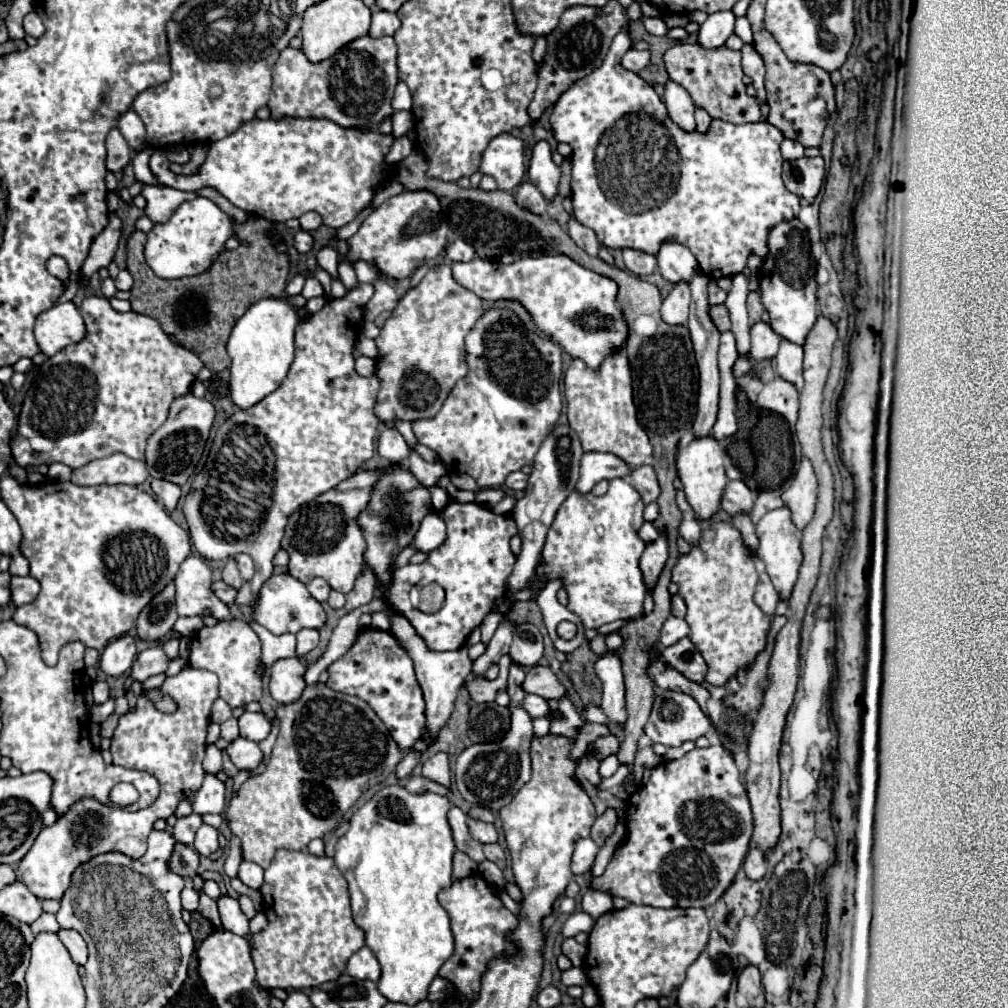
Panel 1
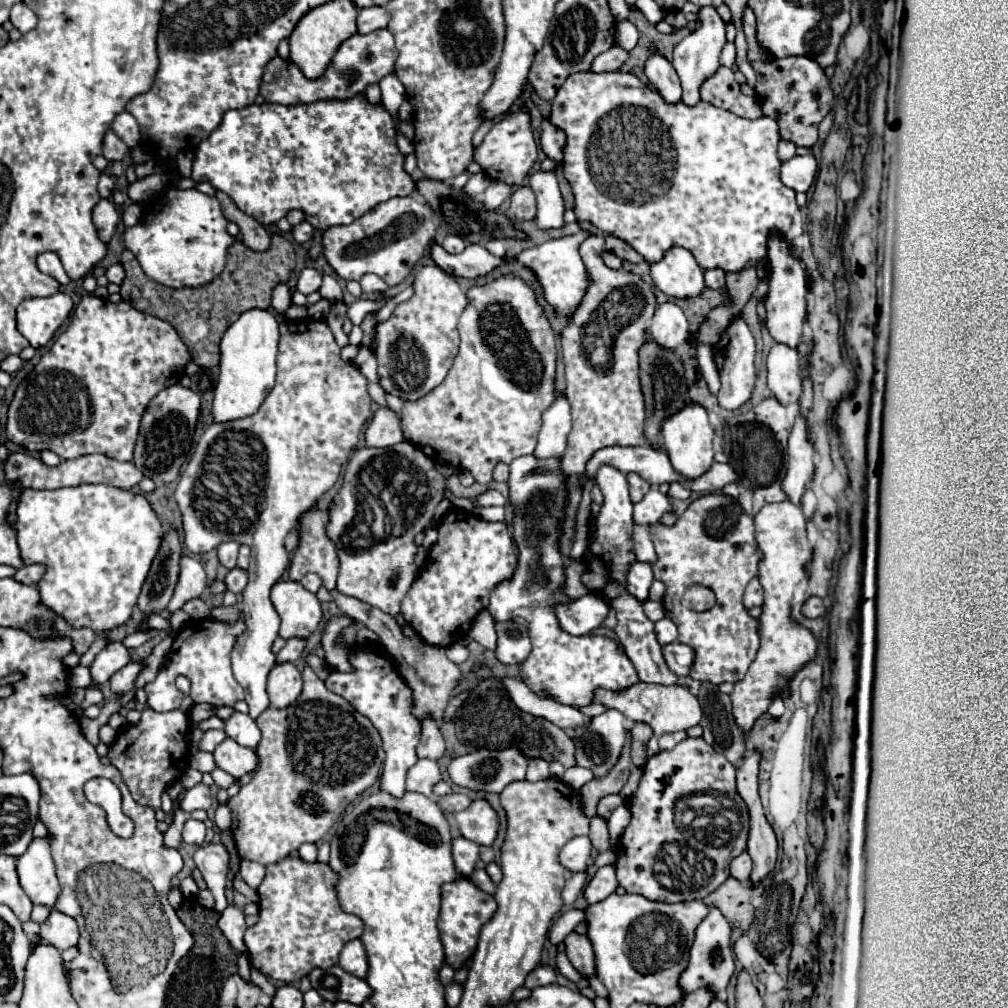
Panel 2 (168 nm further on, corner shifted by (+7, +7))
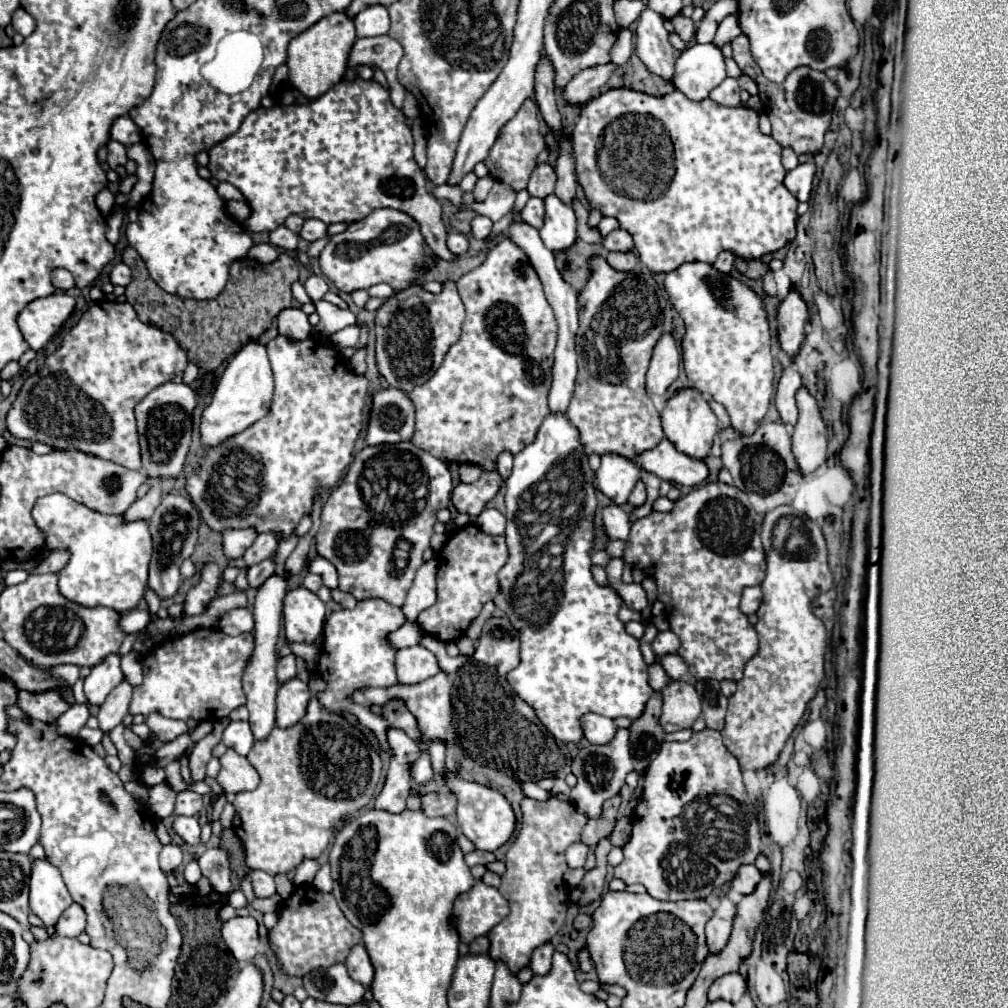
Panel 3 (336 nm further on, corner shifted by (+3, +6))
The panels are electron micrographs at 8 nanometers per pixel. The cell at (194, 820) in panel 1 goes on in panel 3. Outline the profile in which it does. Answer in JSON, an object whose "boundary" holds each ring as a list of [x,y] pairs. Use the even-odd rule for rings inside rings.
{"boundary":[[[174,842],[166,844],[160,852],[160,866],[162,866],[162,870],[172,872],[182,864],[182,858],[184,858],[184,854],[182,854],[182,848],[178,844],[174,844]]]}

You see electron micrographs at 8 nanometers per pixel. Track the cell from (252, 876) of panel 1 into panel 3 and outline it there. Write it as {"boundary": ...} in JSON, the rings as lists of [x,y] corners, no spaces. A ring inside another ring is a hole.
{"boundary":[[[252,870],[250,872],[250,880],[254,886],[254,892],[258,898],[268,898],[272,894],[276,894],[276,886],[274,886],[274,878],[262,870]]]}

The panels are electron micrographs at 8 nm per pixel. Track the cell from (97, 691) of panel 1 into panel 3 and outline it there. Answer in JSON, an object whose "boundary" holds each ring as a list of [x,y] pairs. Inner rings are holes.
{"boundary":[[[74,704],[70,706],[60,718],[60,734],[72,734],[72,738],[78,736],[78,732],[86,726],[86,720],[90,718],[88,704]]]}

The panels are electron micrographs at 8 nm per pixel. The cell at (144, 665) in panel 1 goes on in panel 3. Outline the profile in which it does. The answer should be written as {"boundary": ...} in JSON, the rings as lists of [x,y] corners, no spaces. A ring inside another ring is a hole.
{"boundary":[[[122,680],[100,706],[98,722],[102,730],[114,730],[122,724],[122,718],[128,714],[128,706],[132,702],[132,686],[128,680]]]}

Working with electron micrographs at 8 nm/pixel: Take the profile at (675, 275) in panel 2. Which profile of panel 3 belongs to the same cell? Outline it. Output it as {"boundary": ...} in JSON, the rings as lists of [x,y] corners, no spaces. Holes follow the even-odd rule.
{"boundary":[[[704,262],[678,266],[666,274],[664,286],[686,322],[682,356],[688,378],[696,390],[724,404],[736,430],[752,434],[764,418],[774,390],[770,330],[762,300],[730,274],[722,274]]]}

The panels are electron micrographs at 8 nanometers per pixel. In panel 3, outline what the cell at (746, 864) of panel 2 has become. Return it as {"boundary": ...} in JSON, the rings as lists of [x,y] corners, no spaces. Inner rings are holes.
{"boundary":[[[742,864],[736,876],[732,878],[730,888],[734,888],[740,894],[750,894],[756,888],[756,882],[760,882],[760,870],[754,864]]]}

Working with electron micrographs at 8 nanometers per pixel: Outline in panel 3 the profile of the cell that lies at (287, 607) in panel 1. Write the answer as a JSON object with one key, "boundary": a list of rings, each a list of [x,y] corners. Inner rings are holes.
{"boundary":[[[294,588],[284,598],[284,632],[288,642],[312,644],[324,626],[324,602],[306,588]]]}

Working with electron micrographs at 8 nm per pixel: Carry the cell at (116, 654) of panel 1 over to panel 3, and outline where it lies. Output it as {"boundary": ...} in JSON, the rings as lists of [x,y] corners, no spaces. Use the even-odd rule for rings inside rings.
{"boundary":[[[112,652],[100,664],[92,666],[90,676],[84,680],[84,694],[88,698],[88,704],[100,706],[110,694],[110,690],[124,680],[124,674],[120,670],[120,660],[122,656],[118,652]]]}

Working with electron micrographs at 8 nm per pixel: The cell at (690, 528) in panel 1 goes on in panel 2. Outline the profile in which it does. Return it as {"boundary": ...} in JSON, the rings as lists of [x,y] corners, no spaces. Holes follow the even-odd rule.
{"boundary":[[[652,487],[644,495],[644,499],[634,505],[632,519],[634,519],[634,525],[650,525],[650,523],[660,521],[662,513],[666,513],[666,511],[672,511],[668,497],[662,495],[656,487]]]}

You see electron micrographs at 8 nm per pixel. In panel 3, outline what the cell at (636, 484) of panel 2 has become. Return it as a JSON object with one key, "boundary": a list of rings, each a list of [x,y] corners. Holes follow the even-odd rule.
{"boundary":[[[638,480],[638,484],[636,484],[636,488],[632,490],[628,502],[630,502],[632,506],[640,506],[640,504],[644,504],[644,500],[646,500],[646,486],[644,486],[642,480]]]}

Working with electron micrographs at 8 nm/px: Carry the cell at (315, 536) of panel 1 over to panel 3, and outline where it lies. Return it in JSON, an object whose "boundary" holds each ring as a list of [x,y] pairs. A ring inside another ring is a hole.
{"boundary":[[[320,554],[314,560],[308,562],[308,572],[322,576],[324,586],[328,586],[330,590],[338,588],[338,570],[336,570],[336,566],[332,562],[328,562],[326,558],[322,558]]]}

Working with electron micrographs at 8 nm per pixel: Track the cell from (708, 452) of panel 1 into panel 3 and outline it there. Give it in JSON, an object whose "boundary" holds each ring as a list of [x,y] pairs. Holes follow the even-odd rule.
{"boundary":[[[688,388],[688,390],[680,390],[676,396],[668,400],[662,412],[662,428],[666,438],[676,446],[678,452],[684,452],[686,456],[696,460],[704,460],[710,454],[714,436],[718,434],[718,418],[710,410],[702,394],[696,388]]]}

